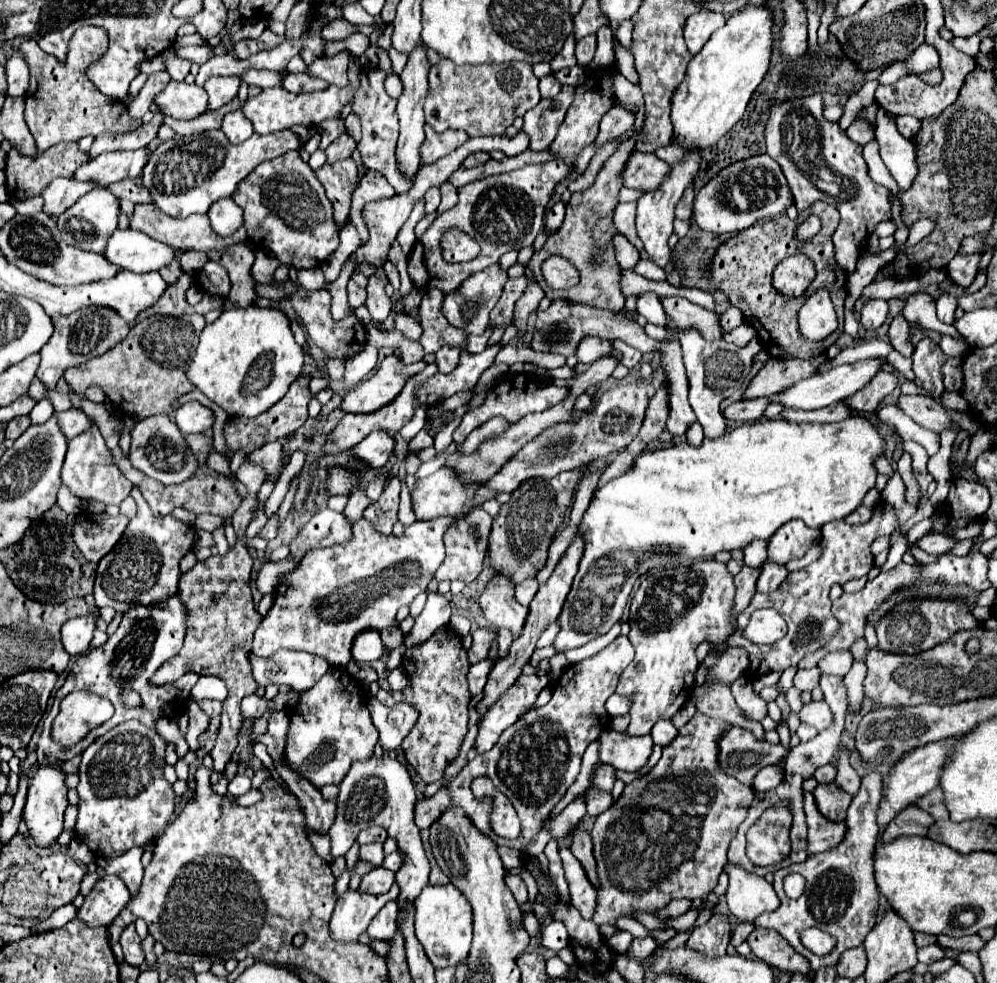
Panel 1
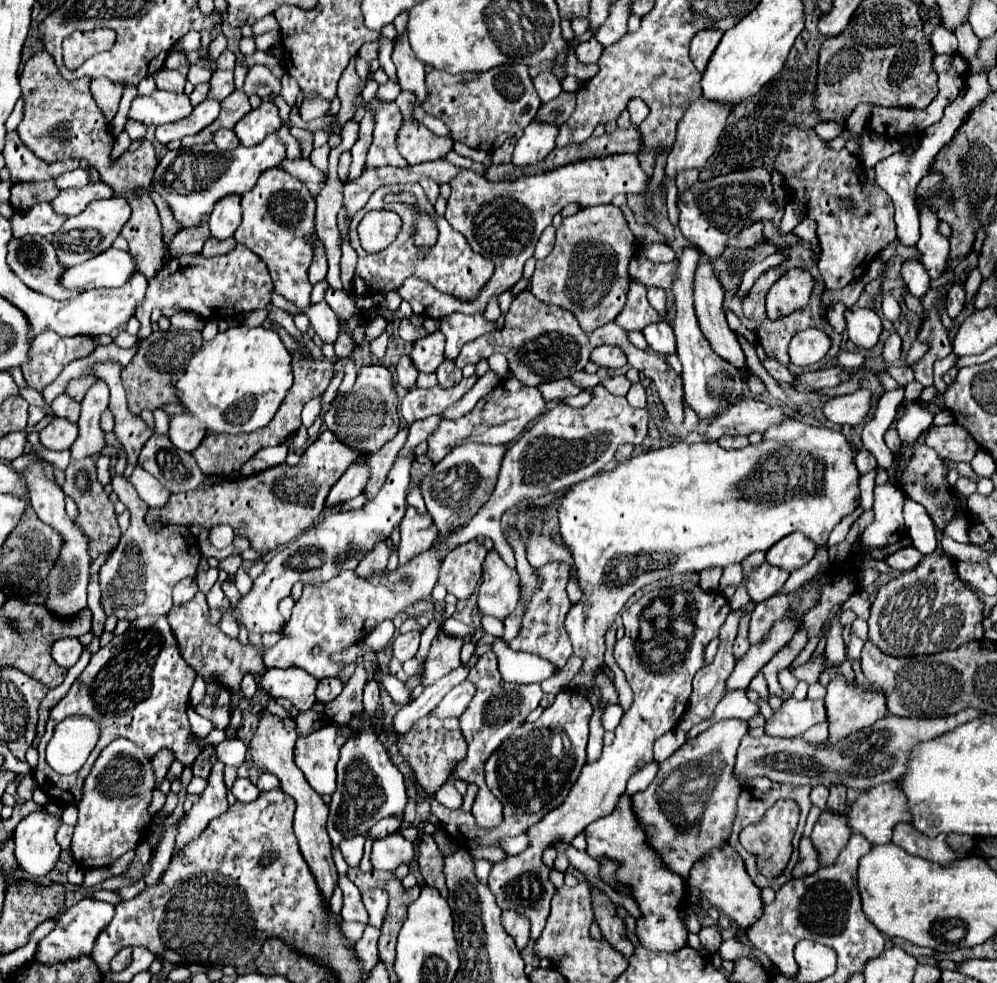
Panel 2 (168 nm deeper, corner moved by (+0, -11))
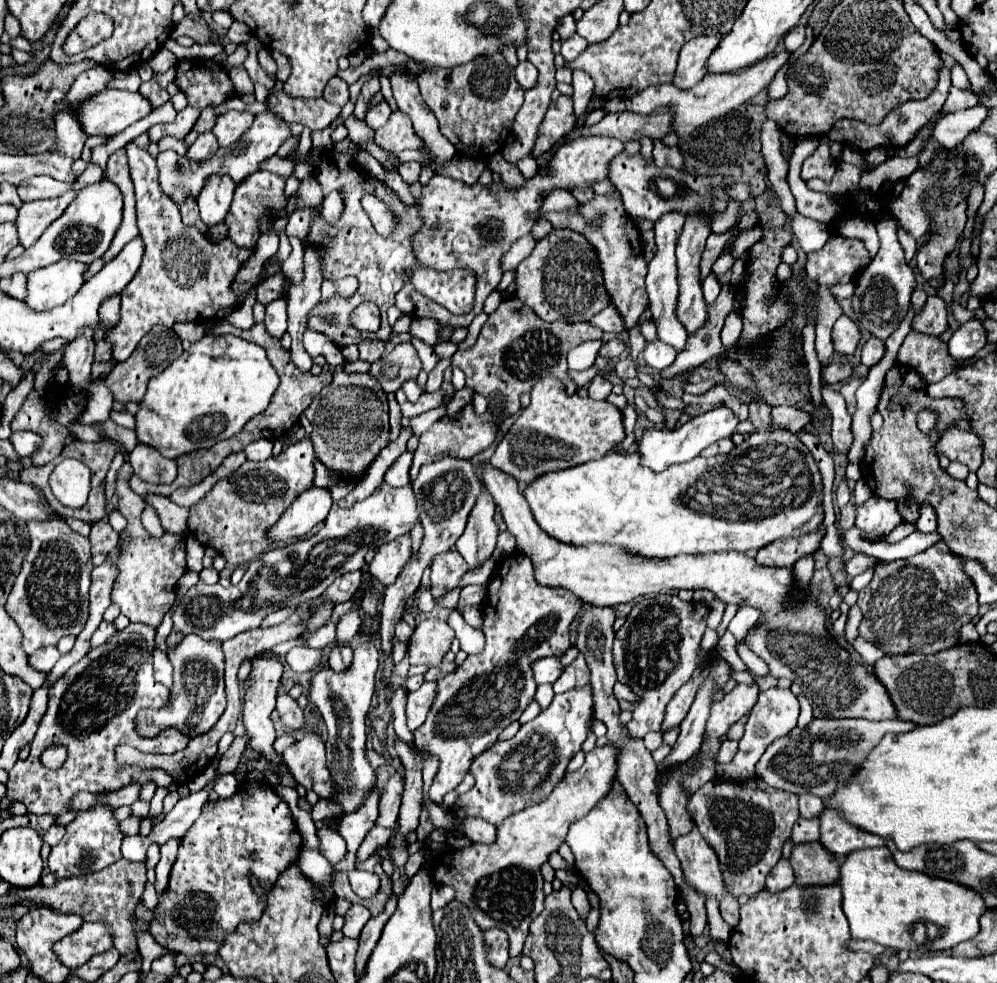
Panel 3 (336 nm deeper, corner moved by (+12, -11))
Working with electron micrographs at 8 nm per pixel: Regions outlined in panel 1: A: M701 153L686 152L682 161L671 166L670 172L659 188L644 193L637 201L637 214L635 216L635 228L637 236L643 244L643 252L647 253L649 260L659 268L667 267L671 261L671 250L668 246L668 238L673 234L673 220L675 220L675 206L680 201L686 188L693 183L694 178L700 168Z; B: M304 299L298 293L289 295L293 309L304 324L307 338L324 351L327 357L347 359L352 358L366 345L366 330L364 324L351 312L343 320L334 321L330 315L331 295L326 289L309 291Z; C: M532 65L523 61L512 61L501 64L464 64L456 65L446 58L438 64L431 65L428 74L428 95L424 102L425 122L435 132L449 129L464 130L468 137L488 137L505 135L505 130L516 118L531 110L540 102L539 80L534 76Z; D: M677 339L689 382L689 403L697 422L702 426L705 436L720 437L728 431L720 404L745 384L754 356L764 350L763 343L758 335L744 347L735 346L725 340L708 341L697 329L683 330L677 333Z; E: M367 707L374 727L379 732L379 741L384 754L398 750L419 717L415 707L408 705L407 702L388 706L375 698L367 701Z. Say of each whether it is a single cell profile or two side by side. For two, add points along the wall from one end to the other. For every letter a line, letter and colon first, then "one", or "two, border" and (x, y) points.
A: one
B: one
C: one
D: one
E: one

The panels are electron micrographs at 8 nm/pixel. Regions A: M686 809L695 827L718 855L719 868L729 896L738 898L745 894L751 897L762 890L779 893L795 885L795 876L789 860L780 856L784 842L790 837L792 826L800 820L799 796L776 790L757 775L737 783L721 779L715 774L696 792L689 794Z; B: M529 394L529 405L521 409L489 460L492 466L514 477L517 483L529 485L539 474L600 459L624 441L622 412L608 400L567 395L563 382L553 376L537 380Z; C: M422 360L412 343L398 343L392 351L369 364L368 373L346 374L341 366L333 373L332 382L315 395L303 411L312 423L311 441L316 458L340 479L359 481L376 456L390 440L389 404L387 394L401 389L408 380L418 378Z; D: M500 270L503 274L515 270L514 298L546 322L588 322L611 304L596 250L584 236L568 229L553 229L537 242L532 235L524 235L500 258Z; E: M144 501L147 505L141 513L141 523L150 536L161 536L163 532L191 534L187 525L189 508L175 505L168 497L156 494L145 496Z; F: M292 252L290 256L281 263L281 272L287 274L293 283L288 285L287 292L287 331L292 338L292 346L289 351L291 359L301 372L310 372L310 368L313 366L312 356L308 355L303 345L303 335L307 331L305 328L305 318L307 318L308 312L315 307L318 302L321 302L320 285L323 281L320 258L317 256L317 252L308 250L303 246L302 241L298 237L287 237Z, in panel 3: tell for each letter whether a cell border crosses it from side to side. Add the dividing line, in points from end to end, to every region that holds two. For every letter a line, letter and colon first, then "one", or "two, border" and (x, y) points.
A: two, border (781, 858), (767, 873), (764, 880), (765, 889)
B: one
C: two, border (368, 374), (371, 374), (379, 382), (379, 386), (386, 394)
D: two, border (536, 242), (532, 250), (517, 265), (516, 269)
E: two, border (147, 504), (151, 504), (155, 508), (161, 526), (165, 531)
F: two, border (306, 250), (302, 262), (304, 266), (303, 279), (293, 282)

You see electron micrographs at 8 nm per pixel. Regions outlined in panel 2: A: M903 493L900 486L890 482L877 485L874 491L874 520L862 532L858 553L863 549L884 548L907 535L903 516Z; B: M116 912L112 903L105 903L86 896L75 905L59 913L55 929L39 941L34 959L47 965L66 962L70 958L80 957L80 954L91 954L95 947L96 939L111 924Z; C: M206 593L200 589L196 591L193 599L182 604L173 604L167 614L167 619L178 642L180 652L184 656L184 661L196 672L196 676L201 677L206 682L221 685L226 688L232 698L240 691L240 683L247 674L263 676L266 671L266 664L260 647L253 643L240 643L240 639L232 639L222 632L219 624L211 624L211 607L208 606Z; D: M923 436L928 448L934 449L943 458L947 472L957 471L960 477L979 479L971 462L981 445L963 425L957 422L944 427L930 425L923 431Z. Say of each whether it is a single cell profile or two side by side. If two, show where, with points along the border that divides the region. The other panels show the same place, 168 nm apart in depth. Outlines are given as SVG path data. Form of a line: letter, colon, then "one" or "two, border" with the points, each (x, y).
A: one
B: one
C: one
D: two, border (943, 459), (951, 458), (956, 461), (970, 462)

